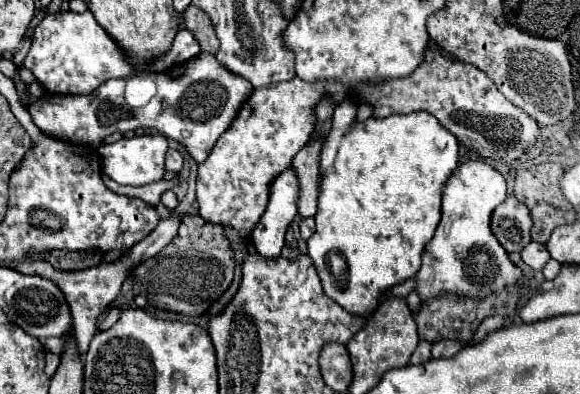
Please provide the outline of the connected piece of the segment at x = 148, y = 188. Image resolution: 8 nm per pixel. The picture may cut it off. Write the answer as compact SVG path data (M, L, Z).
M102 174L102 179L104 181L104 184L110 190L121 195L138 197L154 207L159 204L160 197L165 191L173 189L176 185L179 184L178 174L171 180L162 180L158 183L152 183L150 185L145 185L142 187L119 185L105 174Z

